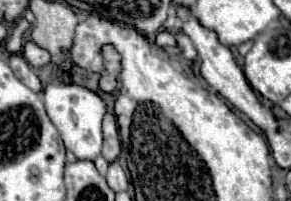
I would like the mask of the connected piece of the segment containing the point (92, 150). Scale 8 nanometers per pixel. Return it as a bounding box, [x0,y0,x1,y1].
[44,81,106,161]

